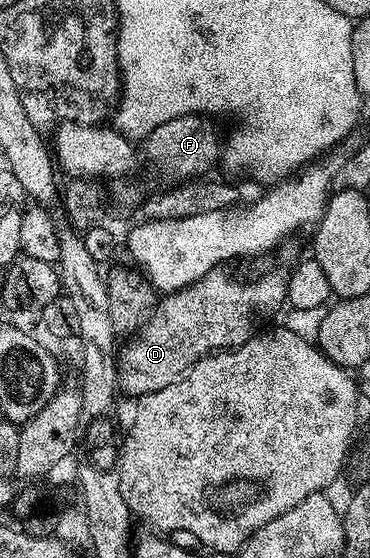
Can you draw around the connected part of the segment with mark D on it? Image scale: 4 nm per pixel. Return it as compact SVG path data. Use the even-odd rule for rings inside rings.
M223 267L212 268L200 280L195 280L189 288L179 288L176 292L169 292L156 305L156 311L148 317L148 323L141 326L139 332L131 337L128 345L123 345L119 353L119 387L124 388L139 398L150 394L154 390L162 390L162 386L170 386L194 362L203 356L210 356L213 352L225 348L242 346L257 331L256 320L276 312L286 304L288 299L289 277L280 272L264 272L253 280L239 280L232 272L224 272Z

